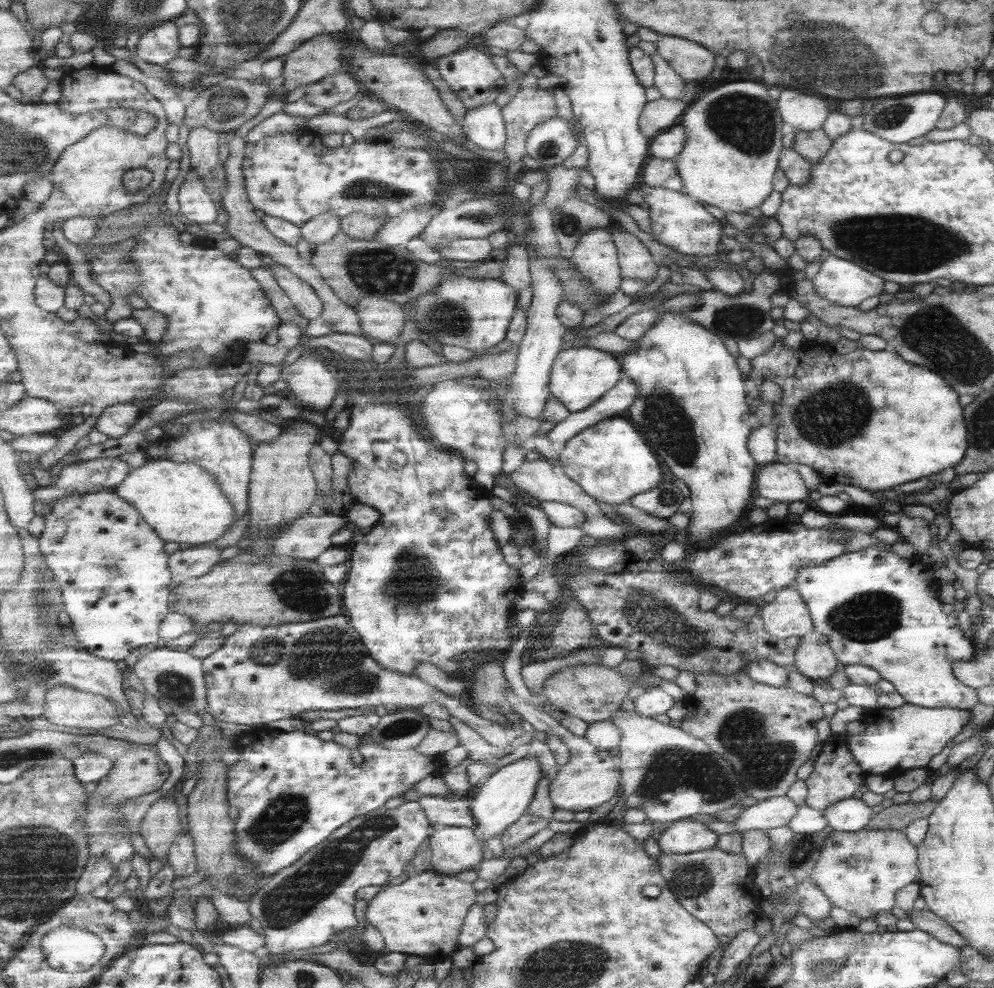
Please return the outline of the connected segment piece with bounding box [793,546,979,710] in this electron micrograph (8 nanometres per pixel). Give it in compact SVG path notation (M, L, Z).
M864 548L860 552L847 552L842 557L834 558L822 565L802 565L796 568L798 577L795 579L794 588L798 594L802 596L802 600L809 610L815 634L824 634L828 637L827 646L834 652L834 657L843 665L861 665L868 666L872 670L881 674L881 677L894 685L894 688L905 702L908 704L915 704L916 706L926 707L927 709L937 709L938 707L946 707L951 709L969 710L978 704L978 697L976 689L970 688L962 684L954 676L953 664L957 661L972 661L974 659L974 643L968 638L964 637L964 631L958 626L957 616L953 613L949 615L942 611L942 603L938 600L938 590L940 583L934 576L932 566L926 566L922 563L922 558L917 554L914 557L904 559L894 554L894 552L887 552L879 550L878 548Z

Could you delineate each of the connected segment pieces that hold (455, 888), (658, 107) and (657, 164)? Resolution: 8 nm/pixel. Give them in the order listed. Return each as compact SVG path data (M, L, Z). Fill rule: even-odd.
M432 869L380 891L368 903L364 921L384 935L386 953L414 954L428 958L431 962L453 959L454 952L461 948L460 933L469 910L476 904L476 898L478 891L472 883L464 882L456 875L444 875Z
M660 98L647 102L640 114L640 132L649 140L678 124L687 102Z
M654 158L645 162L642 180L646 186L683 191L682 180L676 169L675 159Z

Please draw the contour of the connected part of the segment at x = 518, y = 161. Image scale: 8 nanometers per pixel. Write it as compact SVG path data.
M520 86L520 91L514 98L501 108L503 120L505 123L505 133L507 136L506 144L502 151L506 153L505 163L508 170L512 170L513 176L521 175L524 172L522 157L525 154L526 137L529 136L529 130L540 125L546 120L557 117L556 102L553 90L537 89L536 86Z

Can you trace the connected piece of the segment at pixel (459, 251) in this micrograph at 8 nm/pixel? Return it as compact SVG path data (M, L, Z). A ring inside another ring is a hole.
M462 238L452 244L443 244L436 248L443 256L473 263L491 259L492 249L488 238Z

